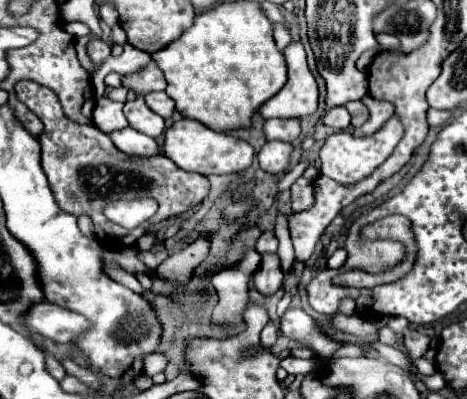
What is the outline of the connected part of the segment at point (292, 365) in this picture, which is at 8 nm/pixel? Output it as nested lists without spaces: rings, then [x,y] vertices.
[[[287,357],[287,359],[281,359],[279,363],[287,373],[293,373],[293,375],[307,375],[313,371],[315,367],[315,359],[297,359],[297,357]]]

